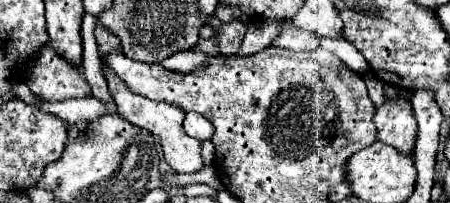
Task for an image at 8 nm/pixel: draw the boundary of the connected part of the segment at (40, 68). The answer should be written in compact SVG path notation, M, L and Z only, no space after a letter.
M49 45L43 47L39 59L31 63L25 83L29 89L45 101L63 101L71 97L91 97L91 89L79 71L59 59Z

